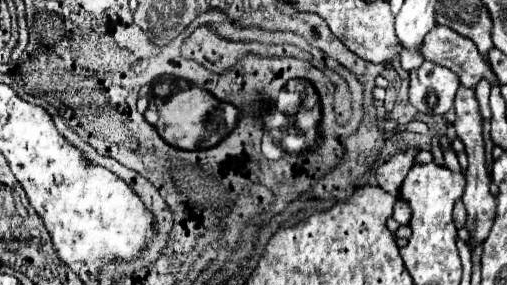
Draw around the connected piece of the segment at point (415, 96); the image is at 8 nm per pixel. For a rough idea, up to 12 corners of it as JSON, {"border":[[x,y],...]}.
{"border":[[425,61],[413,69],[409,101],[421,113],[445,115],[459,81]]}

